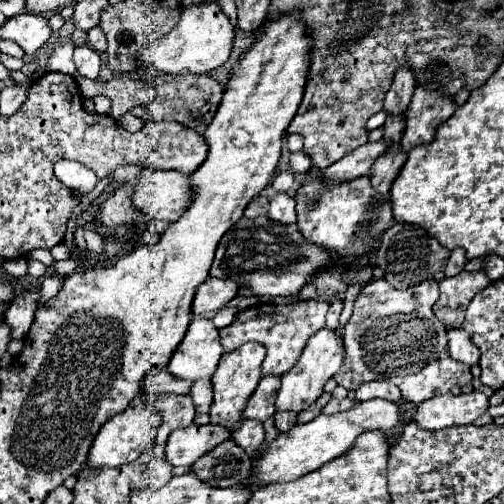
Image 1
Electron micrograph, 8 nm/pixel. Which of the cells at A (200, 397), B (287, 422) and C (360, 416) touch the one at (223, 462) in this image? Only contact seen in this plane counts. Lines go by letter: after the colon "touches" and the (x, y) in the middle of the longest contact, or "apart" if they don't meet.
A: apart
B: apart
C: touches (252, 471)

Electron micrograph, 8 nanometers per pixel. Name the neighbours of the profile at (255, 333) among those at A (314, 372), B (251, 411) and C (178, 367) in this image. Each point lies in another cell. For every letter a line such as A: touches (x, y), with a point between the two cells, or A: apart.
A: touches (302, 351)
B: touches (271, 374)
C: touches (220, 340)

